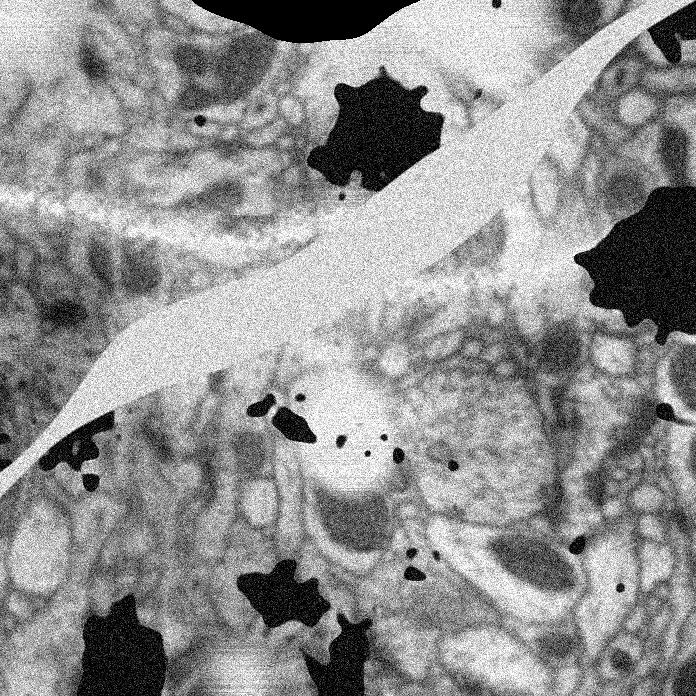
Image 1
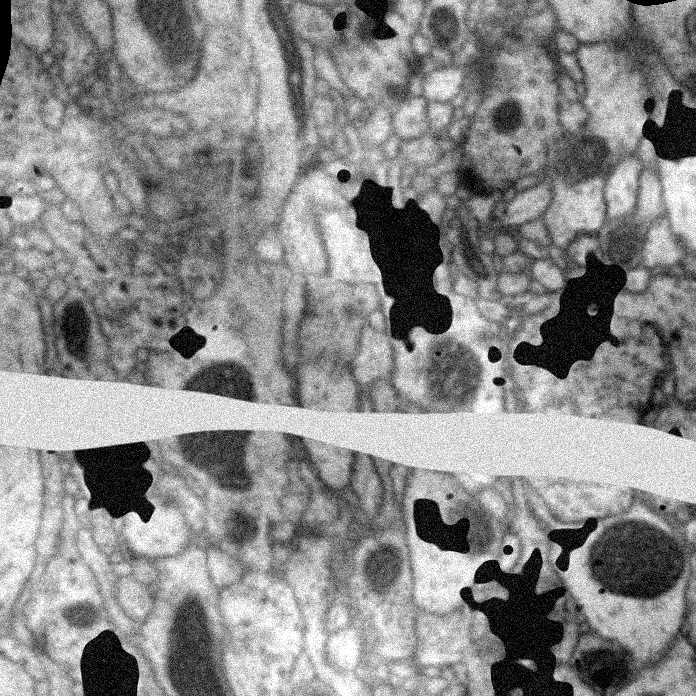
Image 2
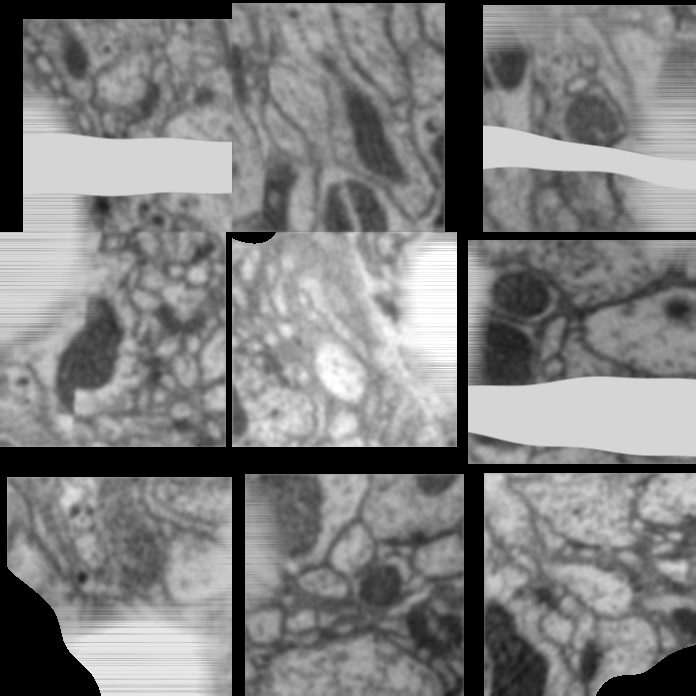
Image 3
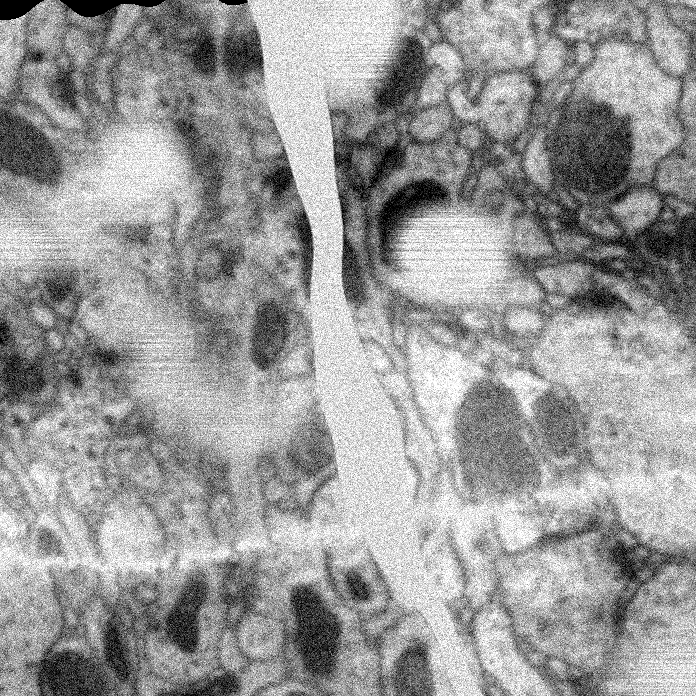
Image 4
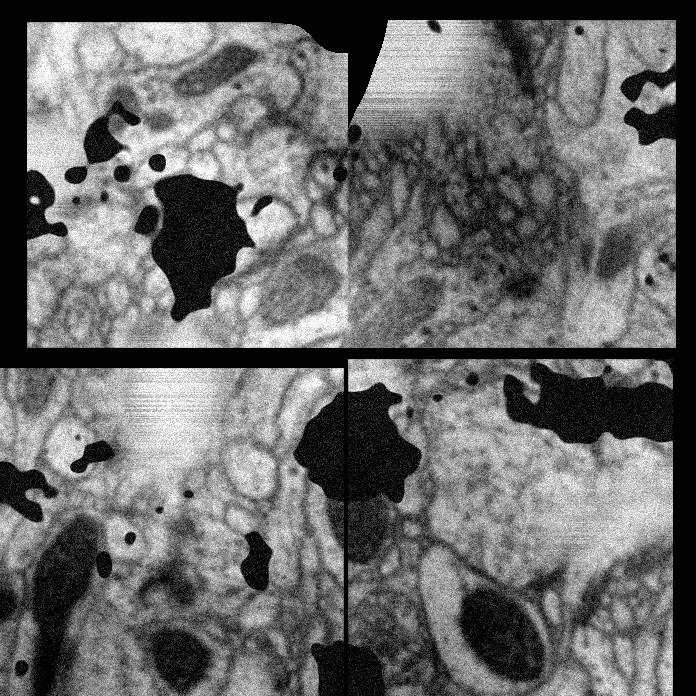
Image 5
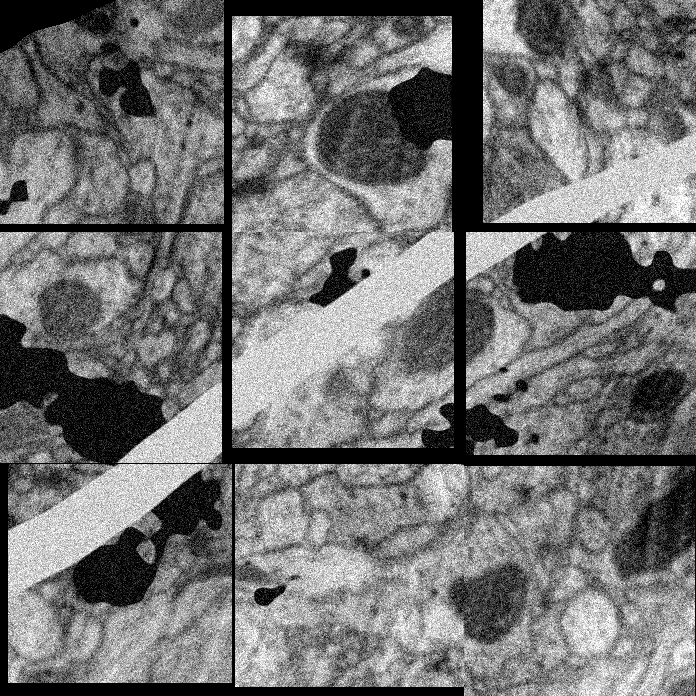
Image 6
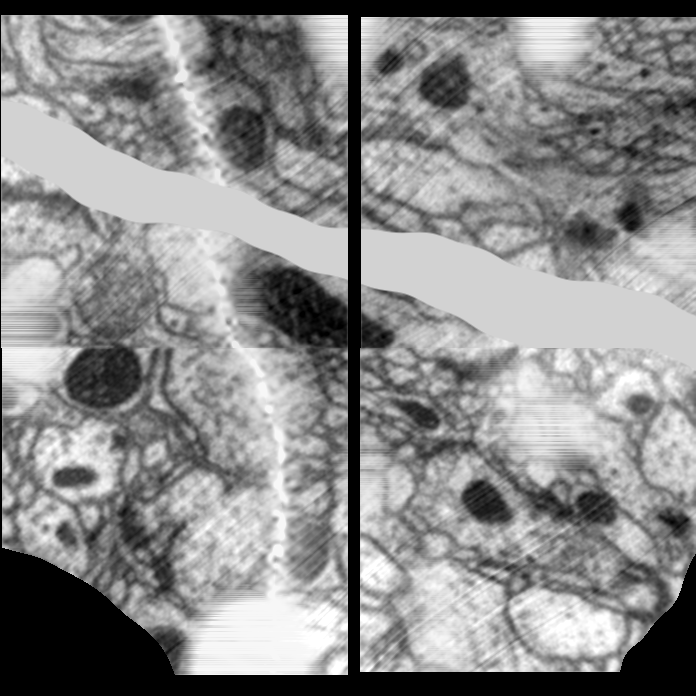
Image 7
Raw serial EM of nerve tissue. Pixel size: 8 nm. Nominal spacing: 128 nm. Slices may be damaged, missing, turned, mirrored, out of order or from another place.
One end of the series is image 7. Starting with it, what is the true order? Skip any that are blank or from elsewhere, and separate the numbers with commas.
7, 2, 6, 5, 1, 3, 4

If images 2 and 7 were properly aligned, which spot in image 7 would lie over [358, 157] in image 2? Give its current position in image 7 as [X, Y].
[525, 368]

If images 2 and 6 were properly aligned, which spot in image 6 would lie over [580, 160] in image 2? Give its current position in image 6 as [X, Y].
[66, 309]

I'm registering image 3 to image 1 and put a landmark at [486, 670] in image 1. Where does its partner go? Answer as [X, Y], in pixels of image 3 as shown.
[682, 511]

